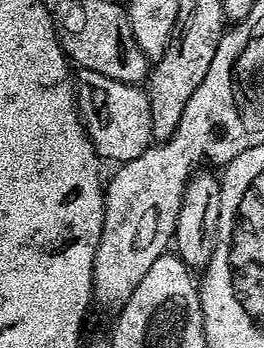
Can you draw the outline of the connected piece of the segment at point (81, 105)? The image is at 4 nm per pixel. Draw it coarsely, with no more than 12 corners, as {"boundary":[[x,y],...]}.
{"boundary":[[79,69],[81,122],[99,159],[152,142],[147,93]]}

